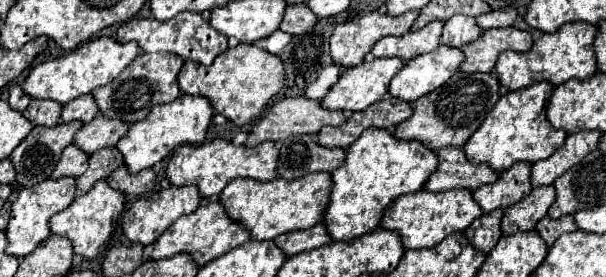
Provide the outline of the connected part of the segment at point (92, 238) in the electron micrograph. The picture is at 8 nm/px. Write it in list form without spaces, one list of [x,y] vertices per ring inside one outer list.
[[[100,180],[92,186],[88,194],[76,196],[66,210],[62,210],[60,214],[54,214],[48,224],[52,234],[66,236],[72,242],[74,254],[80,254],[82,258],[96,258],[106,250],[110,234],[114,230],[114,222],[120,218],[122,210],[124,210],[124,194],[110,188],[106,180]]]

